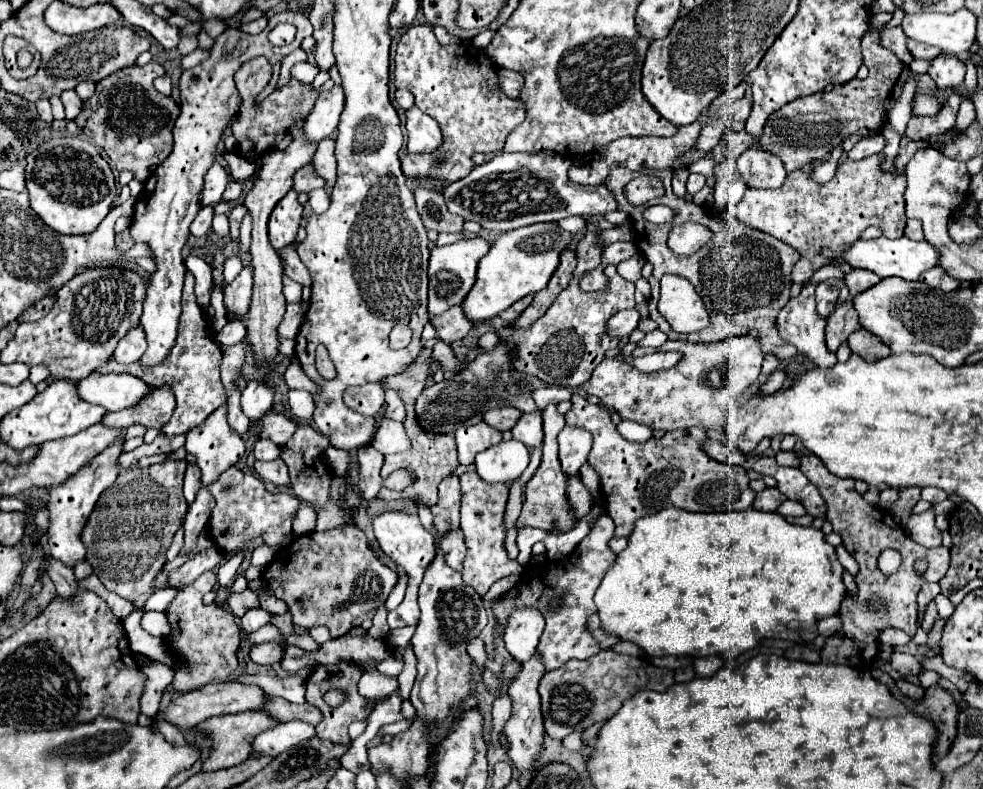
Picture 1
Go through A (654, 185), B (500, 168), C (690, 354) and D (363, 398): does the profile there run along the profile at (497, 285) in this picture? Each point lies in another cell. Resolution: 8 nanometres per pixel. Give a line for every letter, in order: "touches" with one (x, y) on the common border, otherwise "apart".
A: apart
B: touches (526, 226)
C: apart
D: apart

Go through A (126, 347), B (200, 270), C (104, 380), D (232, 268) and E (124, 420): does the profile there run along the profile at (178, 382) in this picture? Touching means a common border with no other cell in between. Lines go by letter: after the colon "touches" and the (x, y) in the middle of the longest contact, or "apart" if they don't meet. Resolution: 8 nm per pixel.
A: touches (123, 364)
B: touches (193, 290)
C: touches (128, 373)
D: apart
E: touches (175, 402)

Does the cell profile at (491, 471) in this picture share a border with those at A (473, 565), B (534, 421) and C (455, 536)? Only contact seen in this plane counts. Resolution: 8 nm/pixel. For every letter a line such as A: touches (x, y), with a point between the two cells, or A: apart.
A: touches (487, 482)
B: touches (522, 443)
C: apart

